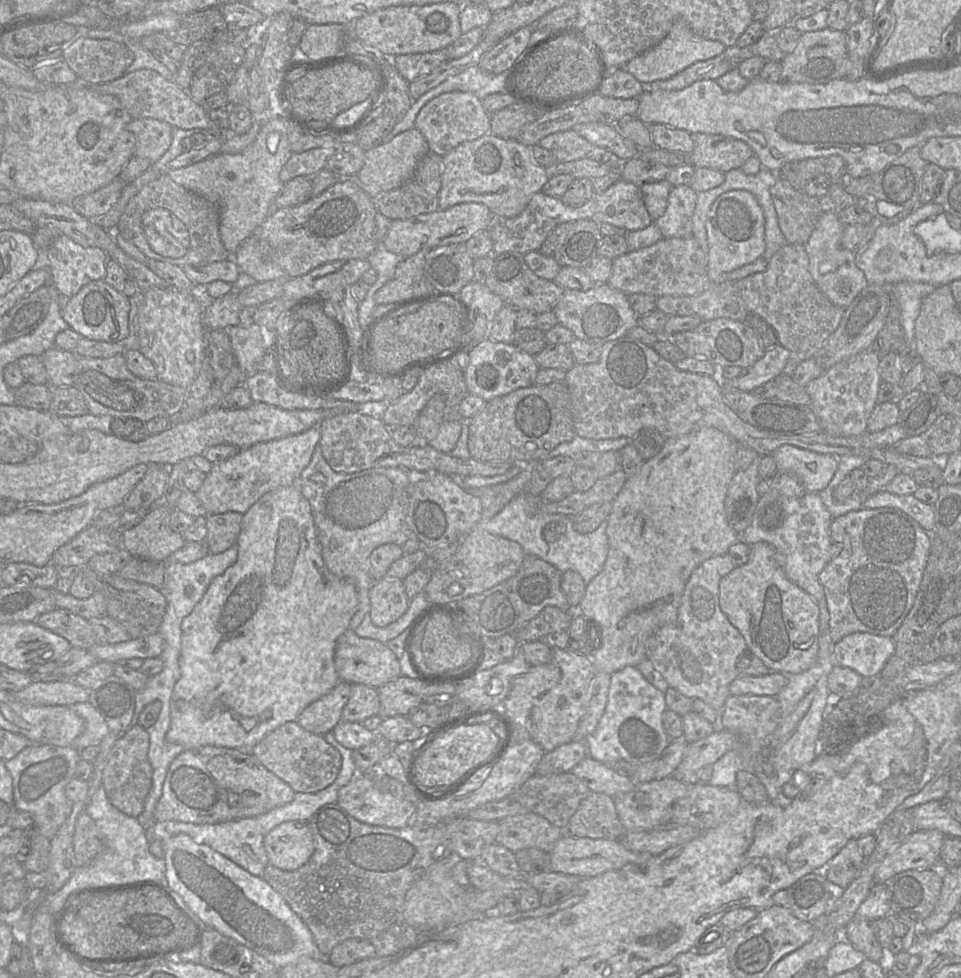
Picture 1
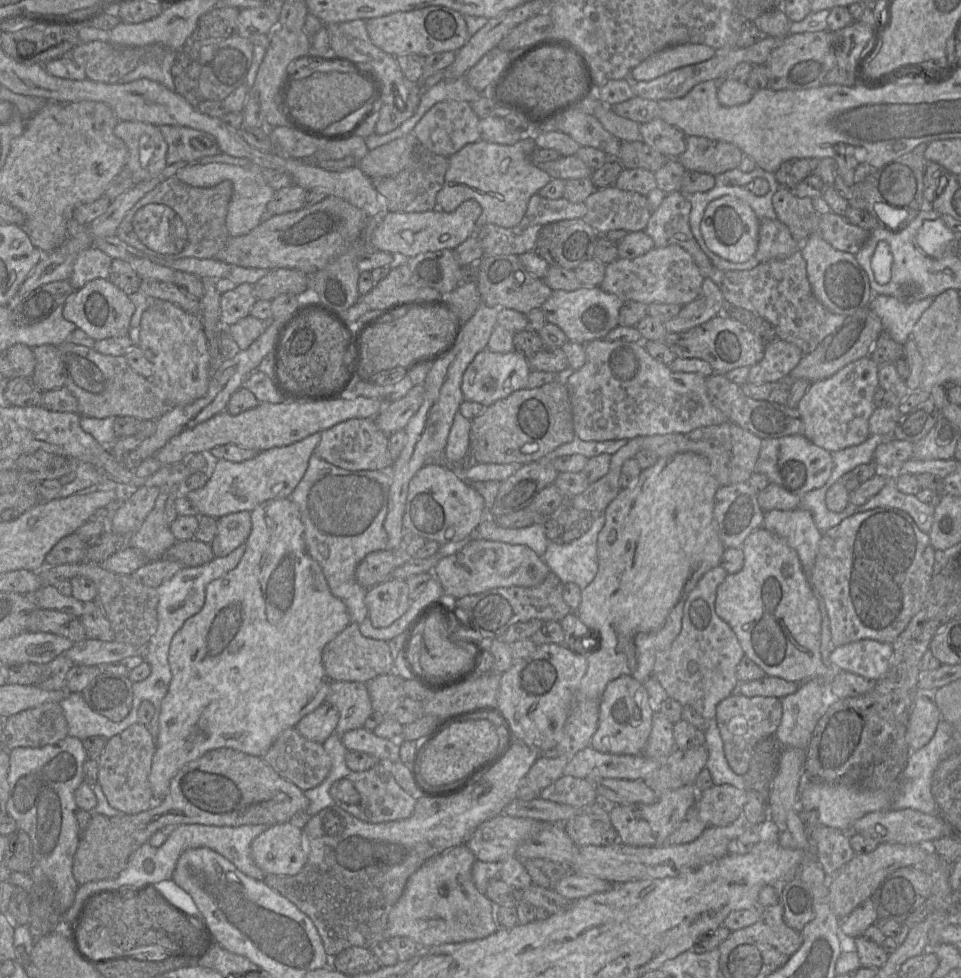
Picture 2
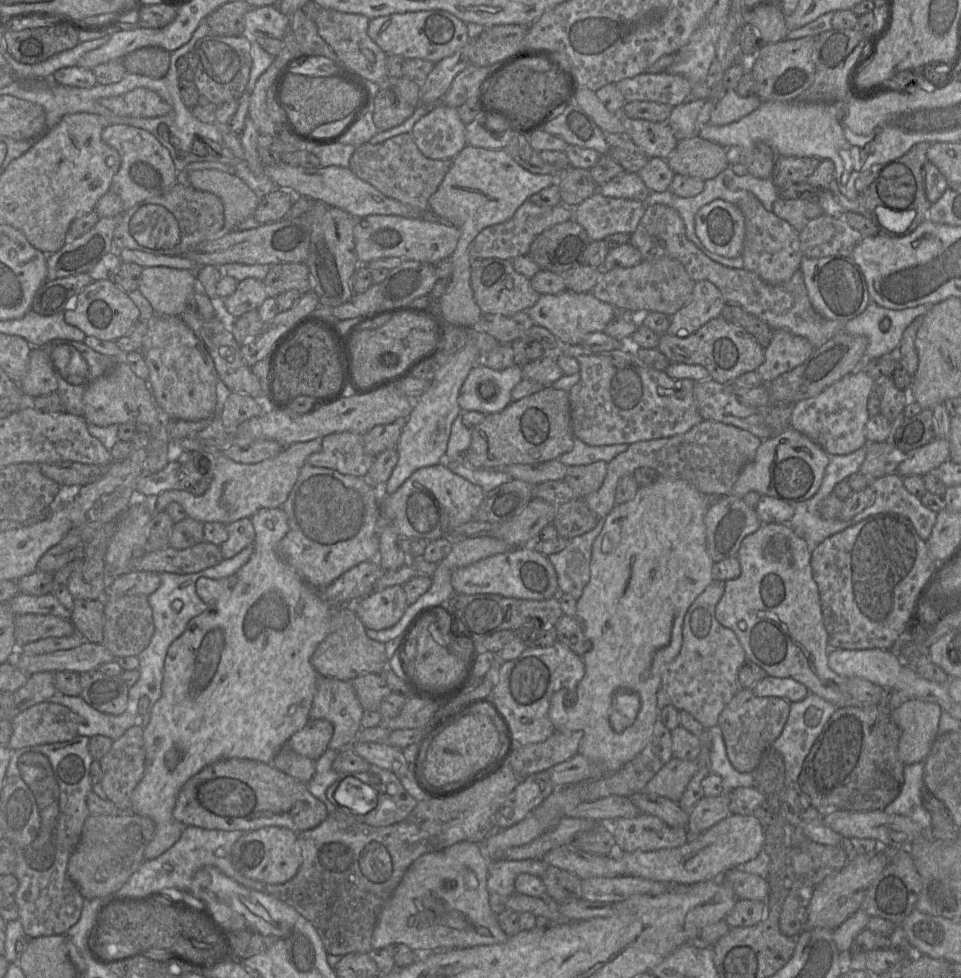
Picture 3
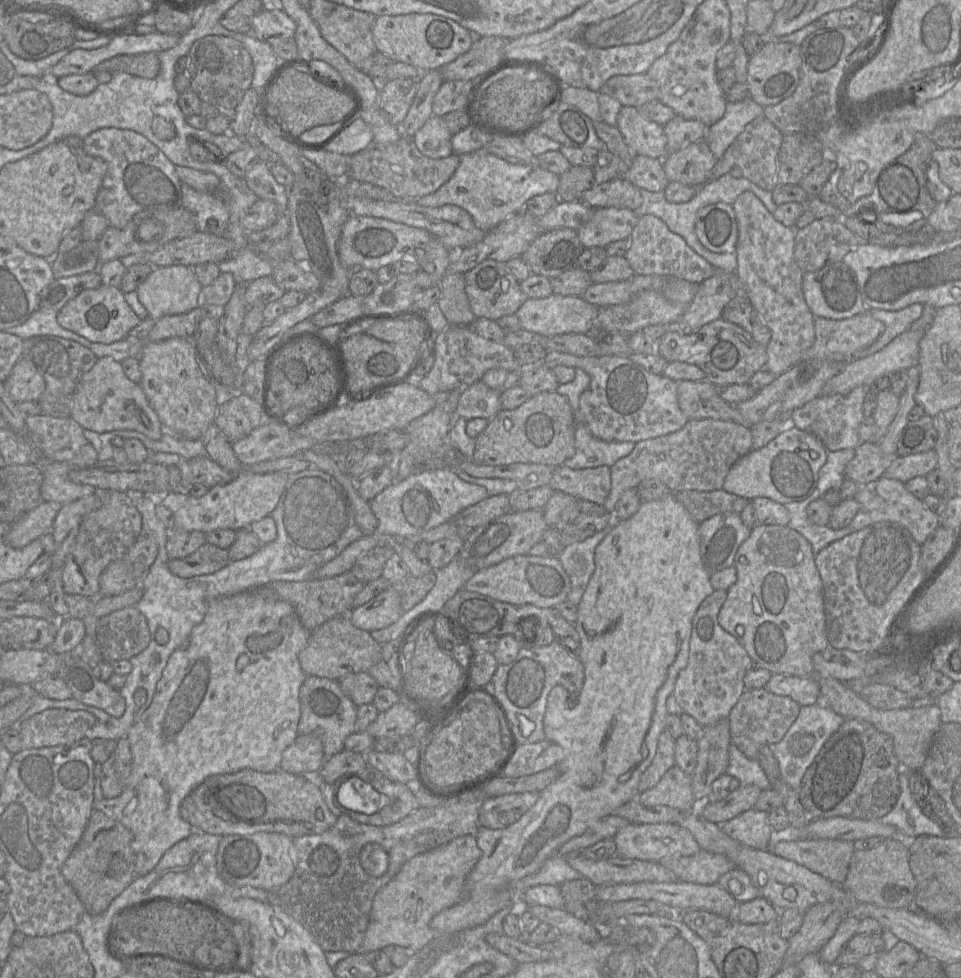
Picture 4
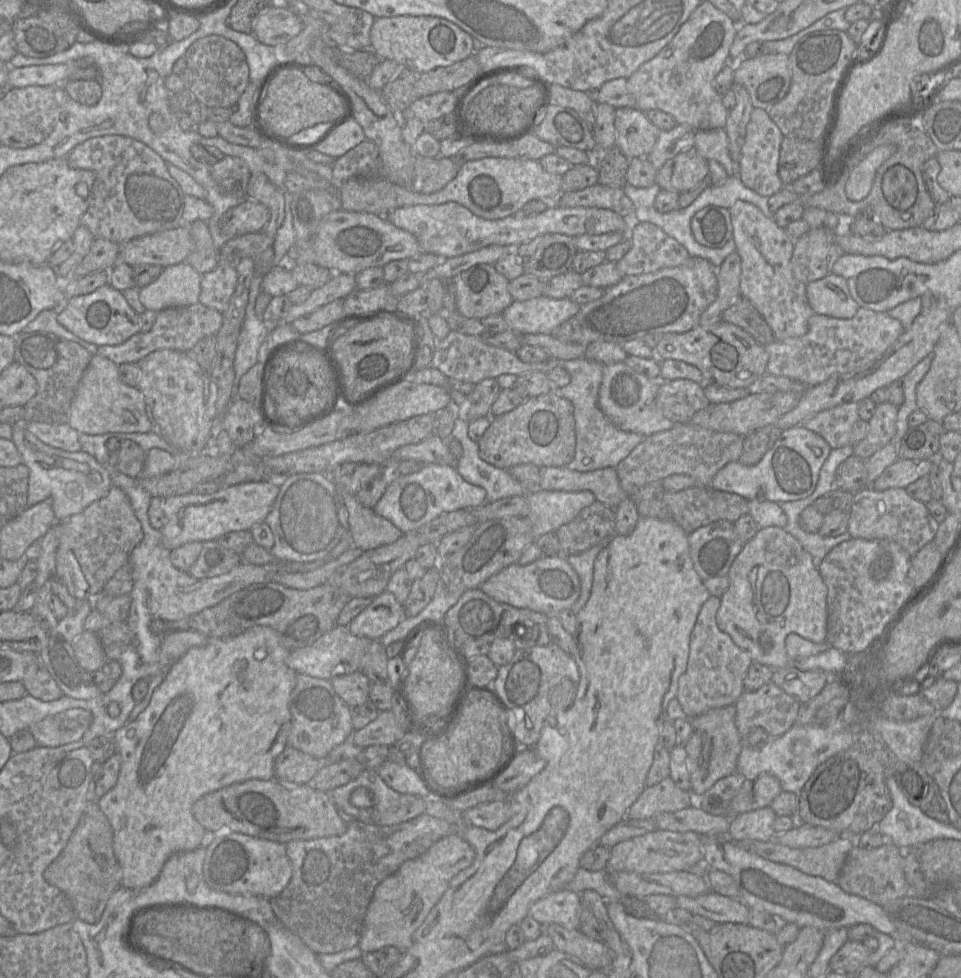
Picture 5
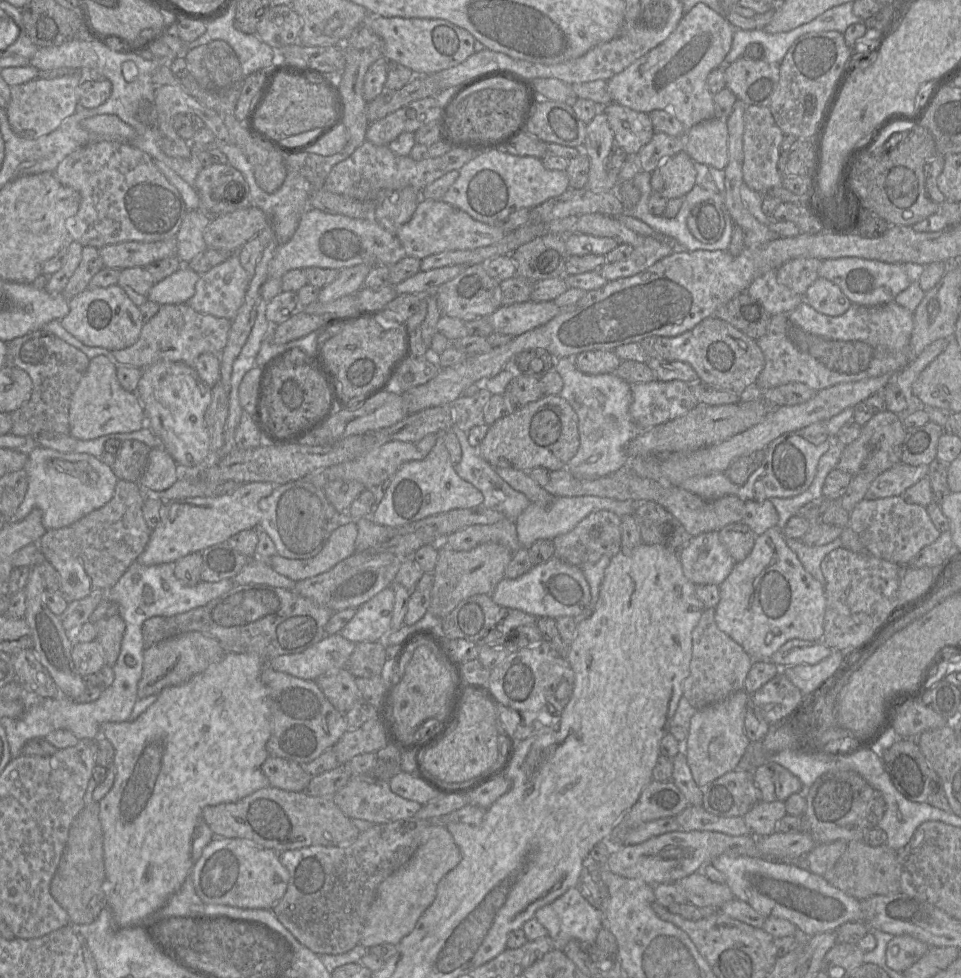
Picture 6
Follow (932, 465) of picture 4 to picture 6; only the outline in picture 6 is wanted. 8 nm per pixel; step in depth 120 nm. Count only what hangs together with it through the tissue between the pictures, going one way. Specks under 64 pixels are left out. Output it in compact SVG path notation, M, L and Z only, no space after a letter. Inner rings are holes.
M899 462L876 477L867 490L865 499L901 496L909 487L928 477L928 472L929 465L911 466Z

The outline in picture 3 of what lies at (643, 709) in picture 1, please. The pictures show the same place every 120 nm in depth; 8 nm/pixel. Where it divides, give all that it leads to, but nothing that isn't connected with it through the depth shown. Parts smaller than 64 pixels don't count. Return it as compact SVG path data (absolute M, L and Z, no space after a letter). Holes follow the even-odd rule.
M620 687L612 697L609 721L616 732L622 732L631 726L641 708L639 695L630 689Z

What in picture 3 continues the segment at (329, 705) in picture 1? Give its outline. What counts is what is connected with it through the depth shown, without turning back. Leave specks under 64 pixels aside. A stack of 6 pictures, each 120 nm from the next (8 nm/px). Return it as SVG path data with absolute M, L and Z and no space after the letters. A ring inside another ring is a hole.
M325 719L309 720L286 742L296 753L317 761L328 749L334 726Z

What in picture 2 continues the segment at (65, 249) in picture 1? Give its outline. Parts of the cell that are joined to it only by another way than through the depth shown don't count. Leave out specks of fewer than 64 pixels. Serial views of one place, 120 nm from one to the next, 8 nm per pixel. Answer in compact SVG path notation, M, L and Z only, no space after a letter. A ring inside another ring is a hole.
M89 248L78 256L69 283L75 290L94 279L108 279L113 259L97 248Z

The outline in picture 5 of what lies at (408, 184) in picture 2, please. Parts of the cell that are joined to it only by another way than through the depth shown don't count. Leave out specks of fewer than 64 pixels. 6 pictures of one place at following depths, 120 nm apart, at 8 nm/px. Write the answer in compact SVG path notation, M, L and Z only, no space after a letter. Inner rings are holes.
M414 153L411 190L423 194L437 192L455 178L460 166L449 157L428 158Z

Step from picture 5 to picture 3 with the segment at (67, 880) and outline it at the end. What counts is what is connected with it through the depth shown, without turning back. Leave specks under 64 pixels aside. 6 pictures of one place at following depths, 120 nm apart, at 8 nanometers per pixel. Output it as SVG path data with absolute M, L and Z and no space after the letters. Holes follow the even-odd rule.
M134 813L90 815L80 841L68 861L68 874L85 899L108 896L120 890L145 861L145 850L156 833L152 819Z

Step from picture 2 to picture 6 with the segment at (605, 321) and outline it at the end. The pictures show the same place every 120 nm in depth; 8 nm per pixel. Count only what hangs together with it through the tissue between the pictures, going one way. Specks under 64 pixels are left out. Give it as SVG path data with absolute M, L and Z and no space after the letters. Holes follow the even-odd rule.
M526 301L512 305L501 305L487 317L495 333L517 337L538 328L560 312L554 301Z

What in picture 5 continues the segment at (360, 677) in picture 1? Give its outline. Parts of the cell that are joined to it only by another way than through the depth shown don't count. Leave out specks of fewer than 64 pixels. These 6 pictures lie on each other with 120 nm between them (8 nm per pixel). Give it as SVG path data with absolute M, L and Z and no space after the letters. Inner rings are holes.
M335 625L331 630L318 638L313 644L292 650L285 662L298 674L331 680L337 675L360 671L363 657L372 644L370 638L351 633L348 626Z

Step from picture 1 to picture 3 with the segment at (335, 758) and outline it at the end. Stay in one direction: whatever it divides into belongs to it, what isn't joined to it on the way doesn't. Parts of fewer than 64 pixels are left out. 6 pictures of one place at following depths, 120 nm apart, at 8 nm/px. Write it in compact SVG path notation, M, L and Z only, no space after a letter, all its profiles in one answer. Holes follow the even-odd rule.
M284 744L273 758L272 765L307 784L315 773L316 761L296 753L288 744Z

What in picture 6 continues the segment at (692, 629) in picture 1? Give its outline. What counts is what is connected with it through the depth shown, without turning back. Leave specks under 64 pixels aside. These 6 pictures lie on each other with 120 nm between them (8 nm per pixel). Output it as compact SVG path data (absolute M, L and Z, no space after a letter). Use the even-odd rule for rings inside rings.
M707 608L692 631L690 675L682 683L682 696L696 710L720 702L744 689L752 662L753 659L739 644L719 630L715 623L715 608Z

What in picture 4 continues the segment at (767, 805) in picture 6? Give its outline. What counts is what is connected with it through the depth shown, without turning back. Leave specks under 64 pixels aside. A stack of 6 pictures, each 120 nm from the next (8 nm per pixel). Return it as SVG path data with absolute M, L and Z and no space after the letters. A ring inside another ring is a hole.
M751 809L721 825L733 840L754 849L768 849L775 841L775 832L768 823L768 813Z

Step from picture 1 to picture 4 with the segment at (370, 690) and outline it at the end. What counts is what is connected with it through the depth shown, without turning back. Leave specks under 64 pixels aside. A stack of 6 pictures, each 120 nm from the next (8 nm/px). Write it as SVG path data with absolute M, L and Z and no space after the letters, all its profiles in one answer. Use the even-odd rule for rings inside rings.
M307 675L300 688L301 716L298 735L315 734L323 744L325 757L331 757L344 749L346 738L355 730L357 706L342 691L339 681Z

